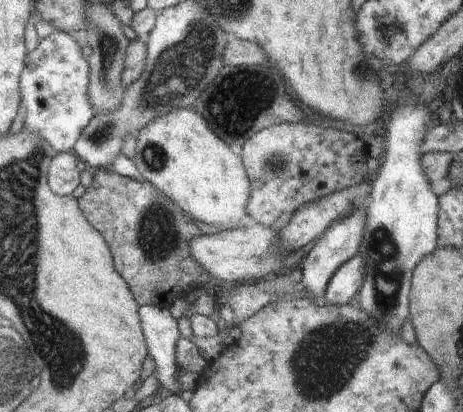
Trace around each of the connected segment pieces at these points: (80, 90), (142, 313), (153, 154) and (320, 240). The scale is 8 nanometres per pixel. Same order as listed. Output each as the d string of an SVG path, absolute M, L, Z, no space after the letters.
M55 30L48 37L40 39L36 49L29 52L28 62L25 64L25 70L22 71L22 102L26 106L24 127L37 132L57 153L72 152L77 140L81 138L81 134L95 116L88 94L89 61L82 56L81 49L73 36Z
M140 305L138 316L140 317L146 346L148 346L148 354L150 354L153 359L151 362L154 374L162 377L160 385L166 393L176 392L180 394L181 391L178 389L178 377L173 370L174 341L181 336L180 331L178 331L177 320L172 317L168 308L160 308L152 305Z
M192 106L173 110L151 120L137 132L135 151L129 156L143 178L173 200L194 220L214 226L241 226L246 223L245 206L251 191L242 157L214 134L206 120Z
M365 208L347 215L345 219L334 221L317 239L316 245L304 255L300 262L302 279L300 284L310 296L325 296L325 290L332 275L347 260L356 257L365 227Z

